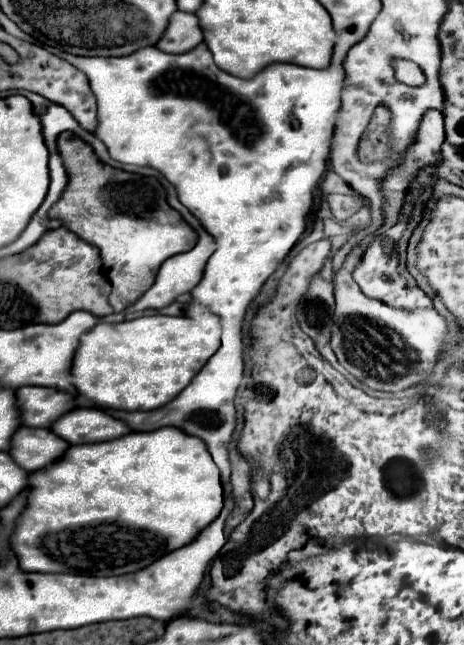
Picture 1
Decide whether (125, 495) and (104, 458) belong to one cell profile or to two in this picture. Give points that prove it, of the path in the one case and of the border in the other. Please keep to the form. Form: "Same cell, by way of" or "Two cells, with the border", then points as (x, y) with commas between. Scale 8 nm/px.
Same cell, by way of (118, 475)

